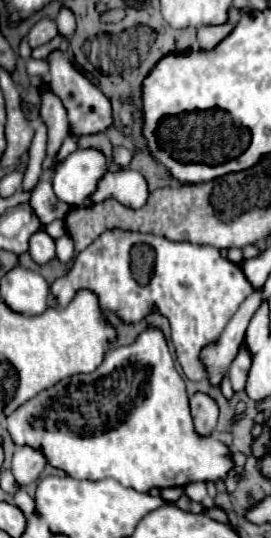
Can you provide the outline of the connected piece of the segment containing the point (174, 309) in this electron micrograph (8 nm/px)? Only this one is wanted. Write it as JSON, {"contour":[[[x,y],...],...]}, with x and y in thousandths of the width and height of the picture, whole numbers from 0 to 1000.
{"contour":[[[410,426],[373,433],[358,448],[343,448],[321,463],[306,463],[284,478],[269,496],[240,515],[218,515],[196,530],[188,541],[218,556],[218,567],[240,571],[255,559],[277,552],[292,537],[328,537],[358,548],[373,582],[417,582],[432,586],[454,600],[513,600],[535,593],[550,582],[594,582],[624,593],[631,604],[631,634],[646,645],[653,671],[697,708],[742,708],[760,703],[756,686],[734,675],[734,652],[749,641],[771,638],[771,623],[808,623],[838,597],[867,586],[882,567],[904,559],[919,545],[941,537],[911,522],[897,500],[845,481],[815,478],[808,463],[771,459],[771,455],[712,455],[712,452],[646,452],[609,441],[579,437],[535,437],[535,433],[498,433],[498,429],[461,429],[461,426]]]}

